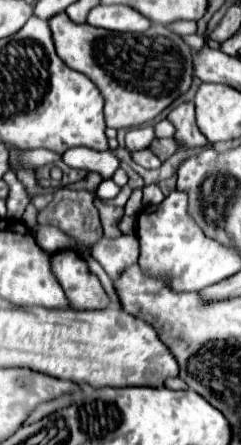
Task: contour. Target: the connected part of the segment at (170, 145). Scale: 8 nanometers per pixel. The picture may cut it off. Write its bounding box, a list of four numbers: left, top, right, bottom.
[149,138,178,161]

